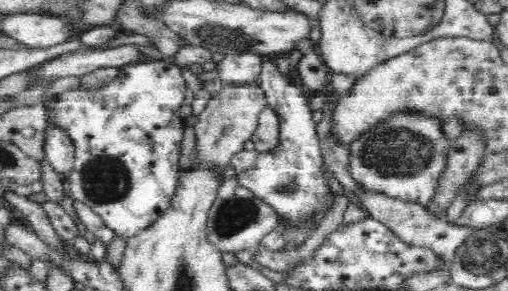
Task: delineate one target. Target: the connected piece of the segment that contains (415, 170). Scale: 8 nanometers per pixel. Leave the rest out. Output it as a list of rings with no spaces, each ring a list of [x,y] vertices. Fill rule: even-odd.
[[[395,112],[374,129],[365,130],[354,142],[350,143],[348,170],[351,177],[364,189],[375,191],[389,198],[405,200],[411,204],[419,204],[429,209],[433,199],[437,199],[437,187],[440,186],[441,175],[448,166],[447,153],[451,142],[441,130],[443,120],[433,116],[425,116],[419,112]]]

